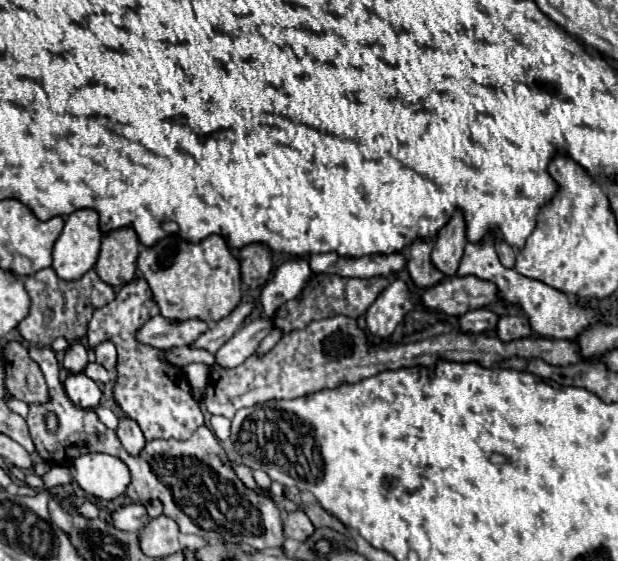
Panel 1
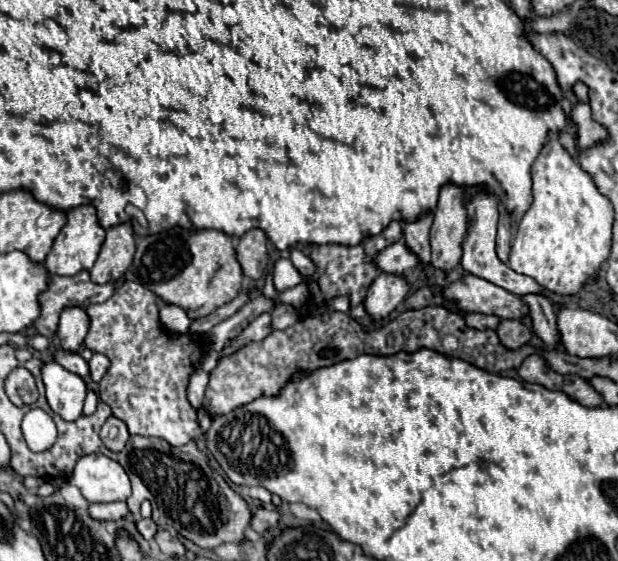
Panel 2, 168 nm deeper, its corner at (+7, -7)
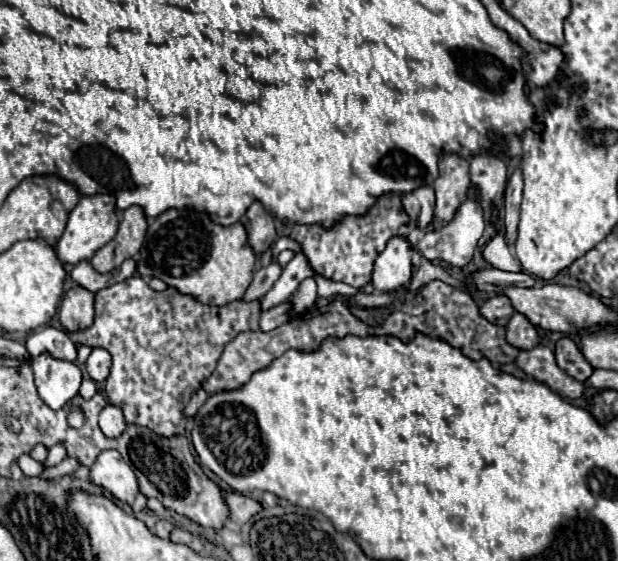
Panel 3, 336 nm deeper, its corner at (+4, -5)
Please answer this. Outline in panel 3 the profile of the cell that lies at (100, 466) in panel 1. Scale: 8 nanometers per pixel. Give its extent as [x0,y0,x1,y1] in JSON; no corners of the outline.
[90,451,138,503]

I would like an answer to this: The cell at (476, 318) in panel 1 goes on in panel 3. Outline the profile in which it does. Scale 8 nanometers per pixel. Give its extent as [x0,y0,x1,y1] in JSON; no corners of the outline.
[480,295,514,325]

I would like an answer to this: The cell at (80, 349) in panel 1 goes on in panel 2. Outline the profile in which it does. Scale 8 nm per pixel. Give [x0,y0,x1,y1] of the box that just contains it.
[57,307,89,351]

